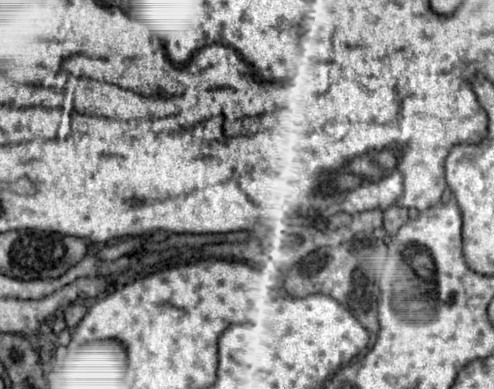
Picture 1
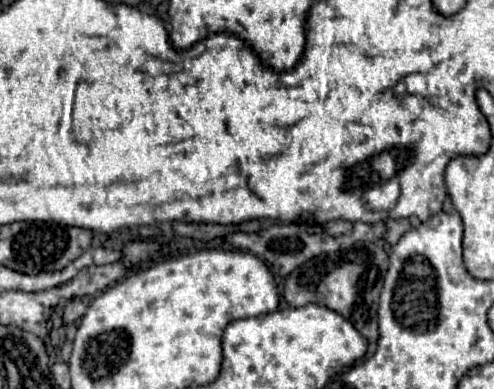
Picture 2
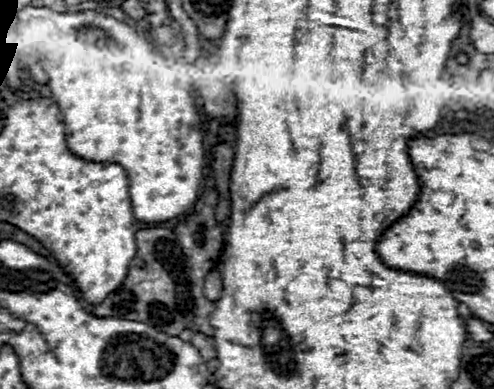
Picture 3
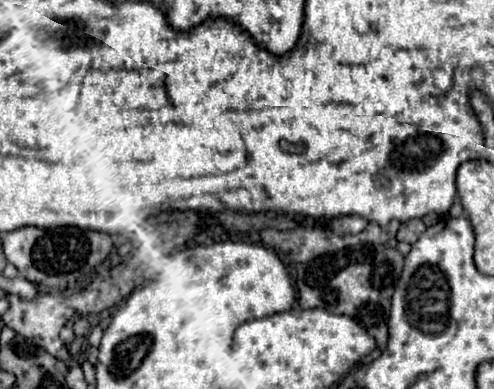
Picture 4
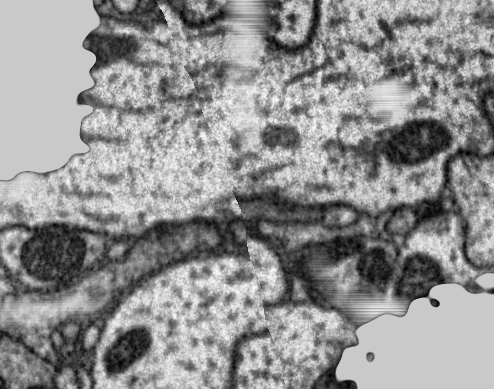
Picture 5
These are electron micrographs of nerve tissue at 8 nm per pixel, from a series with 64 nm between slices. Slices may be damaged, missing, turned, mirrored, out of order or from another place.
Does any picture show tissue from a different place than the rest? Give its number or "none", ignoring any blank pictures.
none

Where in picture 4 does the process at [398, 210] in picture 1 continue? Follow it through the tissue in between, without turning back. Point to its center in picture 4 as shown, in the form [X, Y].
[412, 229]

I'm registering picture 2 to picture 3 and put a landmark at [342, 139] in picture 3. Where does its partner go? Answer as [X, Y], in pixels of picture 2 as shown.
[185, 110]

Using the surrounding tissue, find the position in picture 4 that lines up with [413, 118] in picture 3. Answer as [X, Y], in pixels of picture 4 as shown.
[145, 32]

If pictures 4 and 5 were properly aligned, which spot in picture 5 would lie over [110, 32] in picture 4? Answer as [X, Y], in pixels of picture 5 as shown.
[129, 53]

